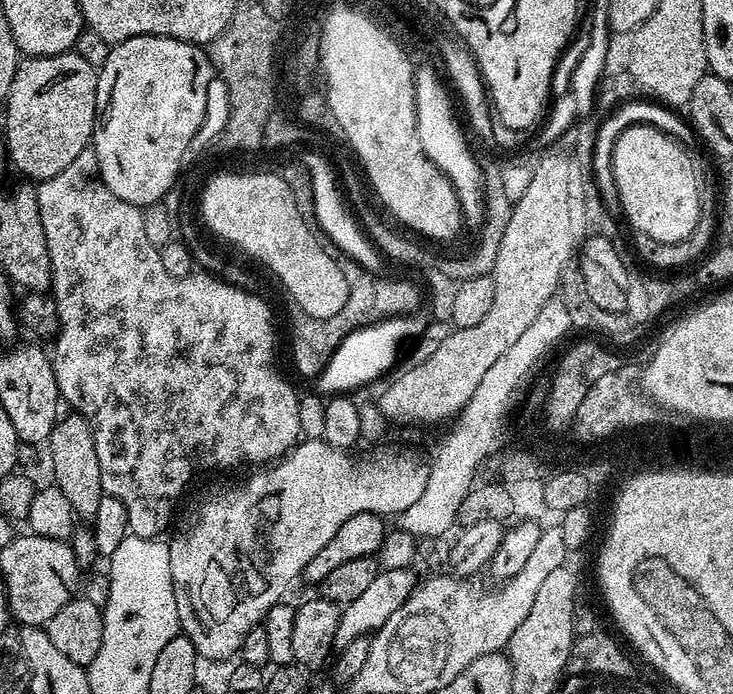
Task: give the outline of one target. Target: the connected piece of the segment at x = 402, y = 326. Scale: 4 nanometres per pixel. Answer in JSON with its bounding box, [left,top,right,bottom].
[316,315,428,396]

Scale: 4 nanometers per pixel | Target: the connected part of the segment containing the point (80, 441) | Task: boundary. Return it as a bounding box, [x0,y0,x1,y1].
[46,410,104,522]

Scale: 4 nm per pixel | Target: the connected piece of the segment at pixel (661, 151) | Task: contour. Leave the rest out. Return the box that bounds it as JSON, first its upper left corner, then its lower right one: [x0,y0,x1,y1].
[613,124,702,243]

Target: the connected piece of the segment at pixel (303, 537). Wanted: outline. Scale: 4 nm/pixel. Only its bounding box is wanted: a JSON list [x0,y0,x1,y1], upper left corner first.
[168,439,429,660]

